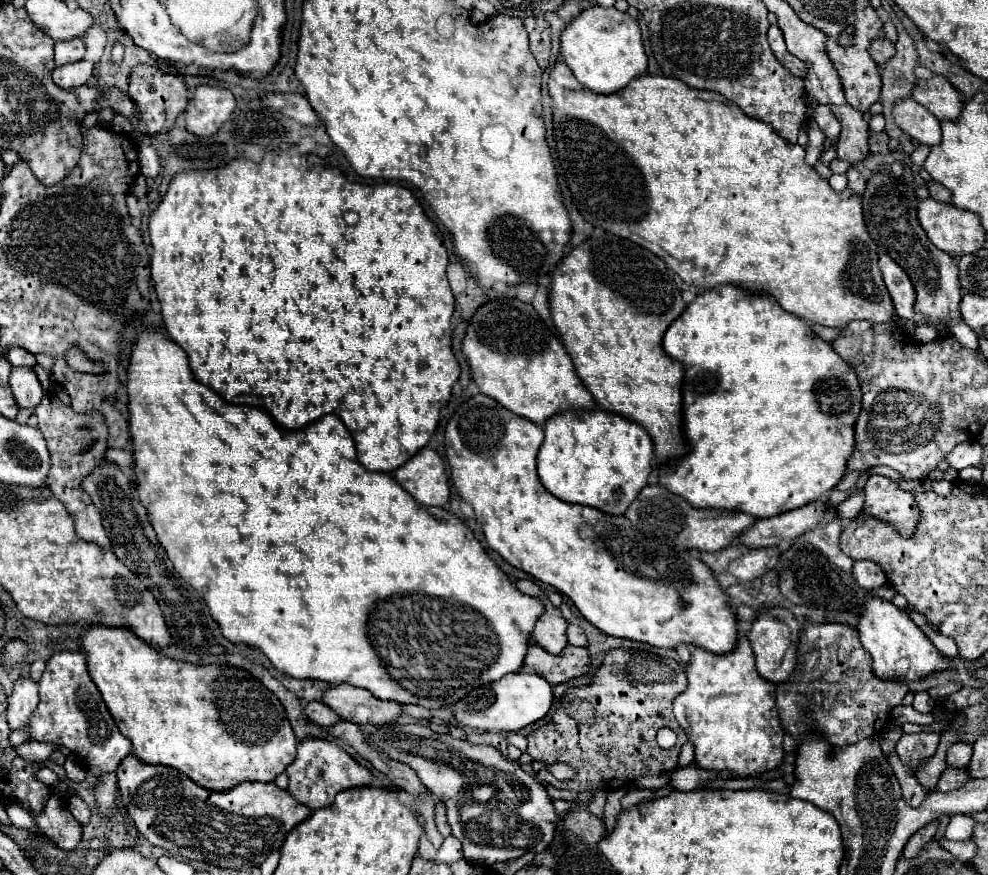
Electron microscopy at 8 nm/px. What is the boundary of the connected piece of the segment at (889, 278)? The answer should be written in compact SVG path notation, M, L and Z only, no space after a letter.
M882 254L880 260L880 270L886 282L886 288L894 300L896 306L896 314L900 318L908 318L916 324L922 324L922 316L918 316L918 312L914 312L914 286L910 284L910 278L906 276L906 272L888 256Z

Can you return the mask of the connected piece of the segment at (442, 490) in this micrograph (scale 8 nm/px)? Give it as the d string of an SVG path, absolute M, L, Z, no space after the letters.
M422 448L422 452L400 466L394 472L394 478L424 506L444 506L450 500L450 486L444 462L430 448Z

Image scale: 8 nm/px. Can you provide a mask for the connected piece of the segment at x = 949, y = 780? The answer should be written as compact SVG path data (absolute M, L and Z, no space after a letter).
M948 768L948 770L942 772L942 776L940 776L938 784L936 784L936 790L938 790L938 792L950 792L950 790L962 788L968 780L970 780L970 776L968 776L966 770Z

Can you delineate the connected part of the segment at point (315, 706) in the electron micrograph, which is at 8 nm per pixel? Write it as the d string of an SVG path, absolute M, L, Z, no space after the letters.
M308 702L306 704L306 708L304 708L304 712L306 712L306 716L314 722L314 724L318 724L318 726L332 726L332 724L336 724L338 720L340 720L340 716L330 708L330 706L326 706L324 702Z

